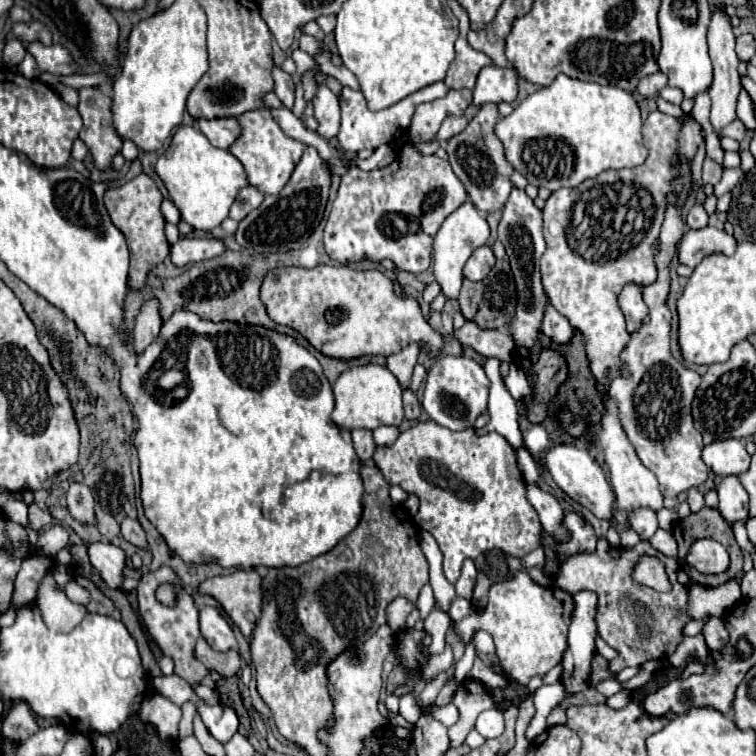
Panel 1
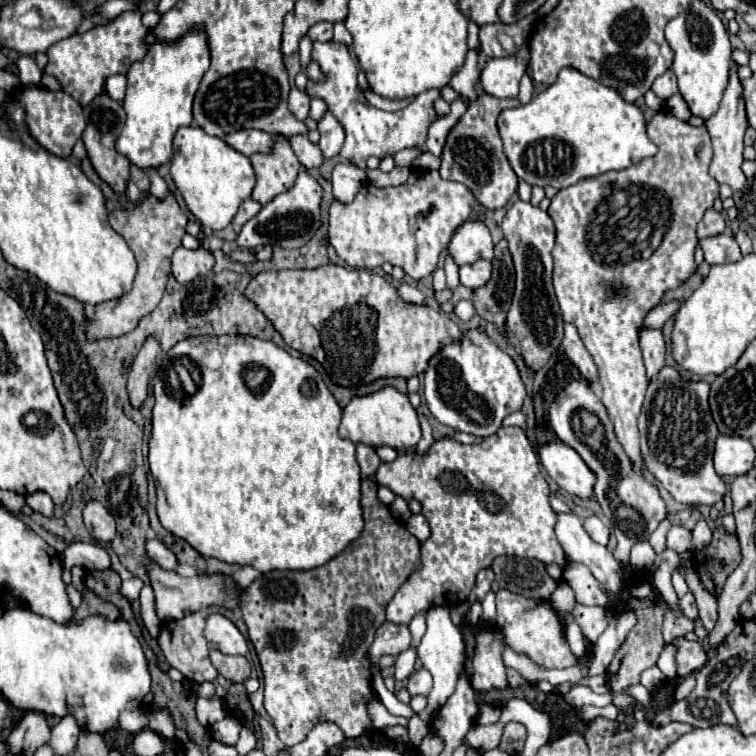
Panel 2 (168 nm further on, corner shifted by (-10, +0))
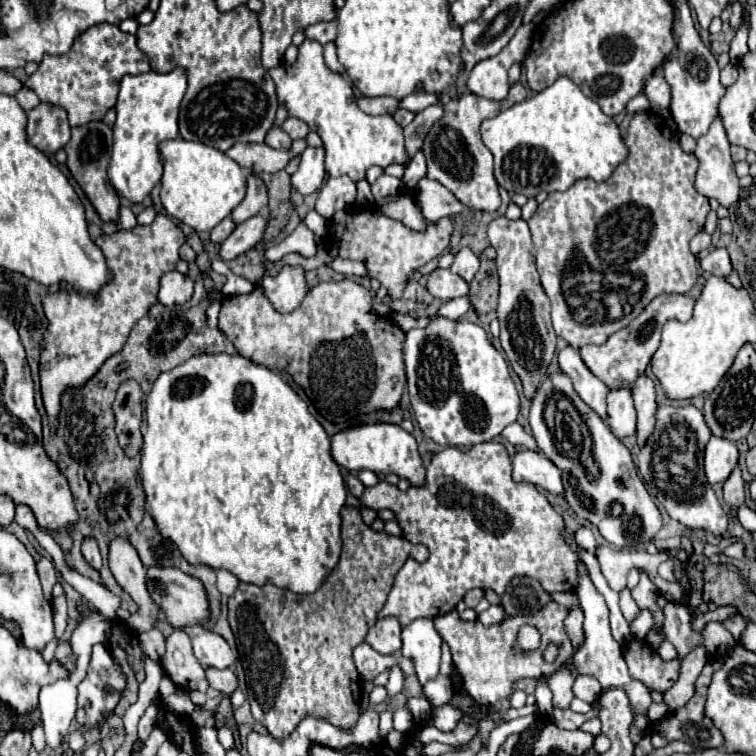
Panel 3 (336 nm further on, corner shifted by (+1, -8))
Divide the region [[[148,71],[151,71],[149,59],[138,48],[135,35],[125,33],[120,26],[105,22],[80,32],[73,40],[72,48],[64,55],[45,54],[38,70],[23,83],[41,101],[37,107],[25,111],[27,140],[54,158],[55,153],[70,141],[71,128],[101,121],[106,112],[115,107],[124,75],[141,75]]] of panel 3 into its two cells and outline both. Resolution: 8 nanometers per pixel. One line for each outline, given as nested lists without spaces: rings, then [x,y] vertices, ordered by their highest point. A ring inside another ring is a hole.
[[[105,22],[80,32],[73,40],[72,48],[64,55],[45,54],[38,70],[26,79],[23,86],[32,89],[41,102],[66,110],[70,126],[74,128],[90,121],[103,120],[106,112],[115,107],[120,80],[124,75],[141,75],[148,71],[151,71],[149,59],[138,48],[135,35]]]
[[[41,102],[26,112],[27,140],[44,153],[54,158],[71,138],[71,126],[66,110],[52,103]]]

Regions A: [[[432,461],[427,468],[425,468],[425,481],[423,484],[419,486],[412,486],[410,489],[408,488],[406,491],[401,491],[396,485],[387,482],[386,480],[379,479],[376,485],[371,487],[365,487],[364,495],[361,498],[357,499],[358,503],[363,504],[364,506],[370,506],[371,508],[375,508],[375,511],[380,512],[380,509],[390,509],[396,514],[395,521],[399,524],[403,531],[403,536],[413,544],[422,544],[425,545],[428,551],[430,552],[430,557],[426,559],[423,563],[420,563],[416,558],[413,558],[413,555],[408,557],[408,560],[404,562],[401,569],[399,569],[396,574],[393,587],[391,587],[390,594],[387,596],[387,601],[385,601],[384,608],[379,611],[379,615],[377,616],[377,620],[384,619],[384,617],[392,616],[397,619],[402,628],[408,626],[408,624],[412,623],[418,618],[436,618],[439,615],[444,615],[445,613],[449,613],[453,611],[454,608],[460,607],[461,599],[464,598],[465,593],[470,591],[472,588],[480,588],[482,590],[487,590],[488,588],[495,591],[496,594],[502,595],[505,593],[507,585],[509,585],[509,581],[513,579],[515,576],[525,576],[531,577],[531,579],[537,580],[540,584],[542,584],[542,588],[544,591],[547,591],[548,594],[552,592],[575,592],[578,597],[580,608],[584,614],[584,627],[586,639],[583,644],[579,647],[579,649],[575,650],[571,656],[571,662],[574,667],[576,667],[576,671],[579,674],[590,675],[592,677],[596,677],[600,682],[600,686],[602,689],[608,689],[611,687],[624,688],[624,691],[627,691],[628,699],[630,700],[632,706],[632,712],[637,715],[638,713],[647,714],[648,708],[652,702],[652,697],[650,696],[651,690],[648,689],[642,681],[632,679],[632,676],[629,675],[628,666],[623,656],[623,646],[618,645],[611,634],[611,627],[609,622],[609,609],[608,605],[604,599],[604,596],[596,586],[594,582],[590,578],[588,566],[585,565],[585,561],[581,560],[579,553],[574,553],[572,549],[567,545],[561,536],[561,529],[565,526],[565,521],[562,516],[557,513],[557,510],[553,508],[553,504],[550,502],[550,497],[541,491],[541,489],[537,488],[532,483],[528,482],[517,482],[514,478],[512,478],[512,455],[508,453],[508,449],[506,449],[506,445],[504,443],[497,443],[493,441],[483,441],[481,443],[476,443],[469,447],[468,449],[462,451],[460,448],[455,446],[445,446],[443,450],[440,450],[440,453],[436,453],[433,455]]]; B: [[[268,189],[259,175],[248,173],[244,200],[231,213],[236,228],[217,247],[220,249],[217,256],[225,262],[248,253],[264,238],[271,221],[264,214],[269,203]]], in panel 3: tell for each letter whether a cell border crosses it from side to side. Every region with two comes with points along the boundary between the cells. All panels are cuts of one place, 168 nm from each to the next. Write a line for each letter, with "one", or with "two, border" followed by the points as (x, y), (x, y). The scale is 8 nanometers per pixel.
A: two, border (581, 560), (576, 564), (578, 578), (574, 590)
B: two, border (263, 213), (254, 214), (236, 224)

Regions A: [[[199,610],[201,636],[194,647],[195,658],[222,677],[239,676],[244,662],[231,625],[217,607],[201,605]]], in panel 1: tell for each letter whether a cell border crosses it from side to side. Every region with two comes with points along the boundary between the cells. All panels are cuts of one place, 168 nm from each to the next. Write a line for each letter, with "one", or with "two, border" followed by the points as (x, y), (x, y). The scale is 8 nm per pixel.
A: two, border (201, 636), (217, 650), (239, 649)

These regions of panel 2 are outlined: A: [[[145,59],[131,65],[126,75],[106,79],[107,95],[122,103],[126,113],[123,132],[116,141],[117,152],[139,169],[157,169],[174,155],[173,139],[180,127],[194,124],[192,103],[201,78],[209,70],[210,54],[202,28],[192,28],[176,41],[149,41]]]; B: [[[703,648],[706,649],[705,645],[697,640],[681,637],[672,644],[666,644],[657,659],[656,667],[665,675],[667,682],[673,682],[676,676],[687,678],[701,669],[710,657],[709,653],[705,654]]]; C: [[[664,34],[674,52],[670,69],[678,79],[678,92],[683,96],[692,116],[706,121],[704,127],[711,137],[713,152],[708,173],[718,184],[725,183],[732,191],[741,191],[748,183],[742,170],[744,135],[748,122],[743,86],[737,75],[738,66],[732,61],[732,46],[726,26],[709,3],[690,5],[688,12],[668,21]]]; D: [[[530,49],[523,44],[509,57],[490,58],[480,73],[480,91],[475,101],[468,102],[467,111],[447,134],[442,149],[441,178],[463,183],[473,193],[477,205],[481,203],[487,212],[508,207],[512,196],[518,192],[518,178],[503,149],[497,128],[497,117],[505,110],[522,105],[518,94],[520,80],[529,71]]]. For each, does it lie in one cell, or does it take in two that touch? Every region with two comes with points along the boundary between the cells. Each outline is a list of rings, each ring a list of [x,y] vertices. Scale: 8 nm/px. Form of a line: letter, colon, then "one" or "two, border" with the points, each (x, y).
A: two, border (126, 75), (126, 87), (122, 104)
B: two, border (673, 643), (674, 659), (677, 675)
C: two, border (734, 64), (729, 70), (728, 82), (720, 98), (717, 110), (706, 122)
D: two, border (480, 92), (486, 92), (495, 97), (517, 98)

